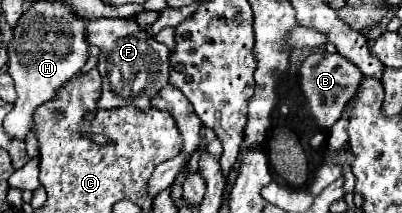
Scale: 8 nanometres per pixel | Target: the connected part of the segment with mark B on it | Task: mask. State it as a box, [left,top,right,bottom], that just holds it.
[301,51,363,129]

